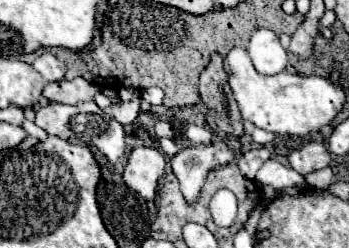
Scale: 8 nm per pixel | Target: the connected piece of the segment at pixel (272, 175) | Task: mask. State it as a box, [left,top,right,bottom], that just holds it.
[257,159,305,189]

